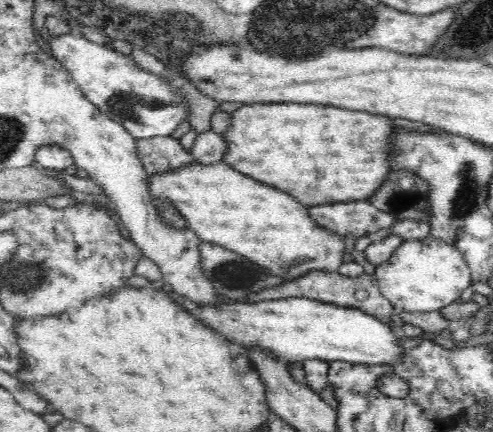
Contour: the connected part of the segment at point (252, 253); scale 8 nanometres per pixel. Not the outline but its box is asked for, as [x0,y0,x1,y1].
[149,162,345,281]

